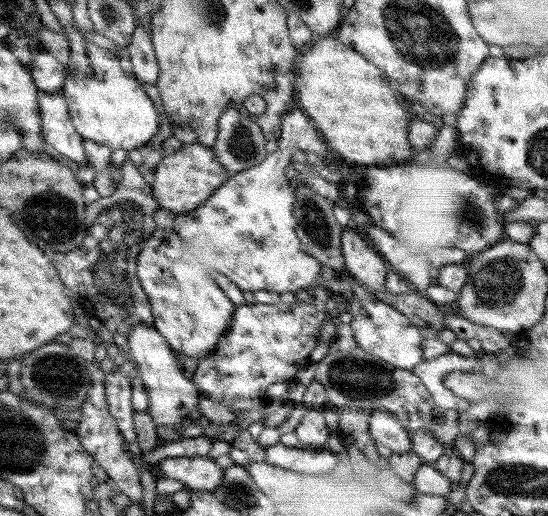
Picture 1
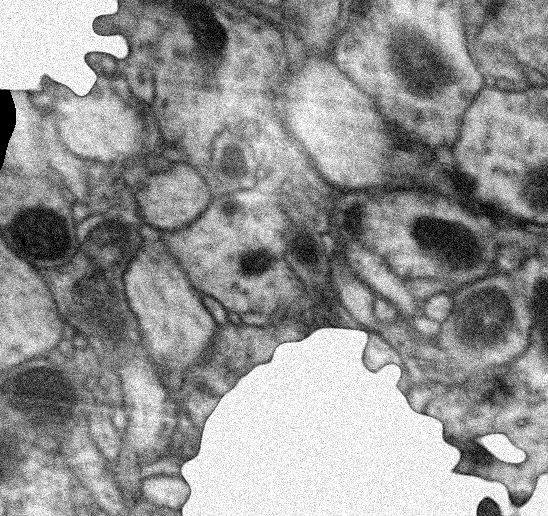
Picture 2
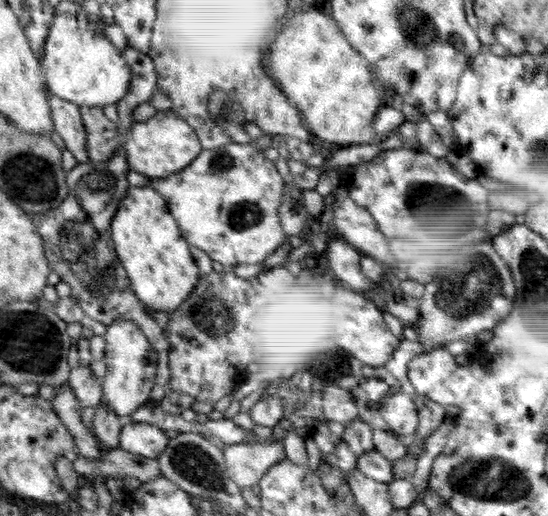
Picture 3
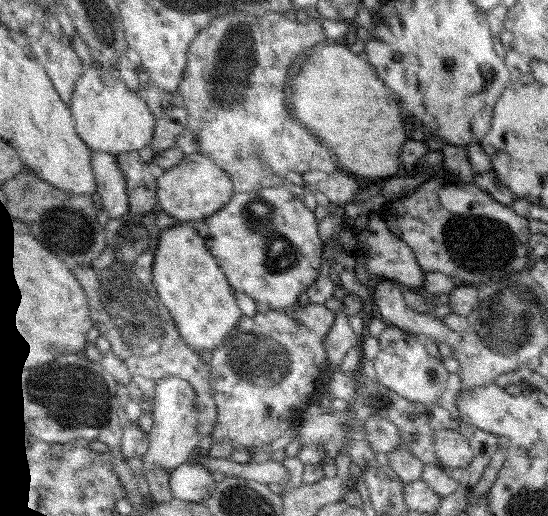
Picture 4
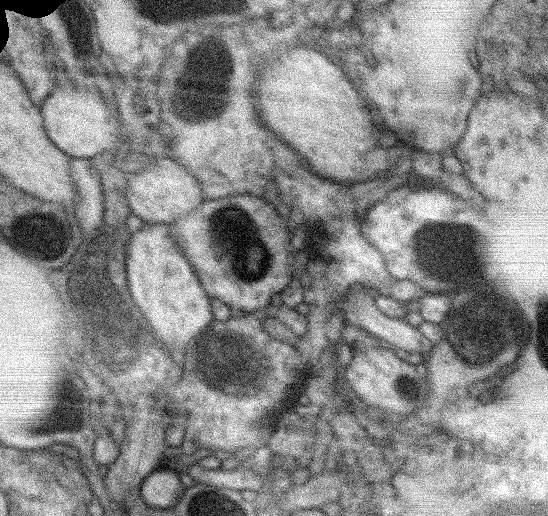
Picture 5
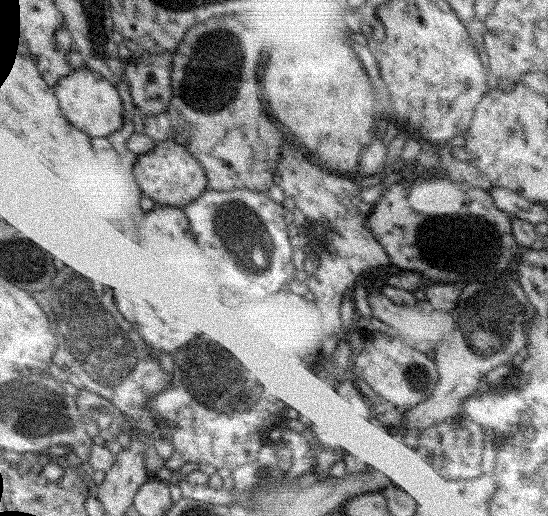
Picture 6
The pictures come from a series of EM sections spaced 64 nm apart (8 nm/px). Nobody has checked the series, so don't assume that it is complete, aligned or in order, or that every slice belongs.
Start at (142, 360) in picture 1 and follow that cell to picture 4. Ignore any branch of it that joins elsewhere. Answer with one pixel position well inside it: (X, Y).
(175, 432)

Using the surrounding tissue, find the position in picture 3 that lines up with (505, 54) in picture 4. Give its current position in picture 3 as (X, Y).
(476, 25)

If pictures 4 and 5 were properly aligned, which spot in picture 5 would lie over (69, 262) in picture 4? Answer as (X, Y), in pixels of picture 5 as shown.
(42, 267)

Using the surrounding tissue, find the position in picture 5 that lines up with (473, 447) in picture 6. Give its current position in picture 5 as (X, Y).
(464, 459)

